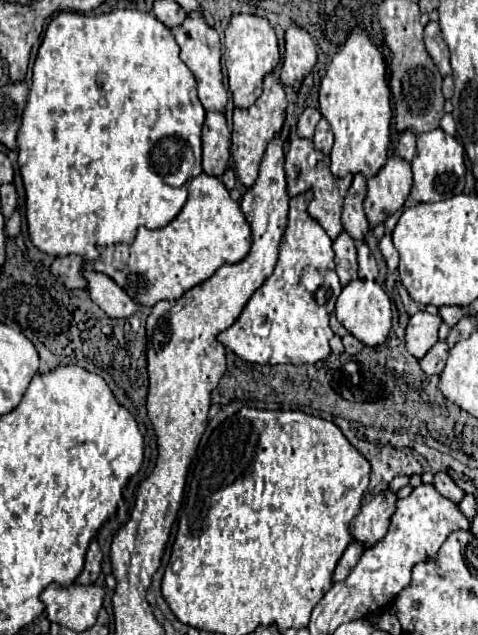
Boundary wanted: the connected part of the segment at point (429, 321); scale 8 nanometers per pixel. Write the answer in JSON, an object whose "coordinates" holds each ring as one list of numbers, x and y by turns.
{"coordinates":[[419,311,409,319,409,325,405,329,405,341,407,341,407,351,417,357,423,359,425,353,437,343,437,331,441,325,441,317,439,315,429,315,427,311]]}

